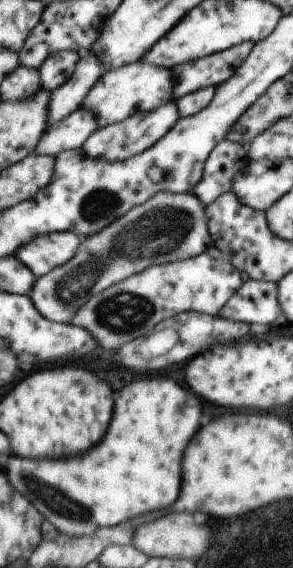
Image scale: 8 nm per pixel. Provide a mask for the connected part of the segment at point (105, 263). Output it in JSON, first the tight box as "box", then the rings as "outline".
{"box":[28,191,209,323],"outline":[[[159,191],[97,234],[85,236],[71,260],[47,275],[36,277],[28,297],[37,312],[56,323],[69,322],[91,296],[149,266],[161,266],[199,256],[209,242],[201,201],[192,193]]]}

